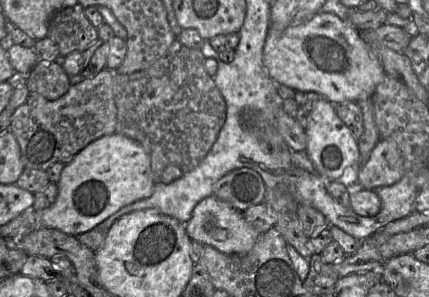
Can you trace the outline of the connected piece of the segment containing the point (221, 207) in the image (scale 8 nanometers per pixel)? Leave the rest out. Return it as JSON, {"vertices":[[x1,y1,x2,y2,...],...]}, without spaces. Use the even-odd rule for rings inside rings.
{"vertices":[[214,195,204,198,195,206,192,217,186,224,186,232,191,240,212,246,225,254,249,252,261,235,246,221,243,212]]}

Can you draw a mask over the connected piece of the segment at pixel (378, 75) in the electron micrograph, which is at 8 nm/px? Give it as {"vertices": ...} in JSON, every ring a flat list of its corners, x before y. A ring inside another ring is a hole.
{"vertices":[[319,12,311,20,284,30,273,29,270,25,263,48,263,64,270,78,278,85,286,85,295,91,317,92,333,104,345,101,372,98,386,73,376,56,362,38,360,31,338,16]]}

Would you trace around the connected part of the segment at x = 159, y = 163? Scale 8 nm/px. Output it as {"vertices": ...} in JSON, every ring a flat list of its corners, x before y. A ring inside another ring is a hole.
{"vertices":[[177,38,164,56,148,68,114,77,117,108,117,133,138,142,151,157,155,184,170,184,197,167,208,154,223,127,227,108,224,97,205,68,206,57,200,49,182,44]]}

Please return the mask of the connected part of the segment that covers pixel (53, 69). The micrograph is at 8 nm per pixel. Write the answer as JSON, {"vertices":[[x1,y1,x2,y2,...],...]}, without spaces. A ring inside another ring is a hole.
{"vertices":[[56,61,37,62,26,81,30,93,37,93,50,101,62,97,70,86,68,74]]}

